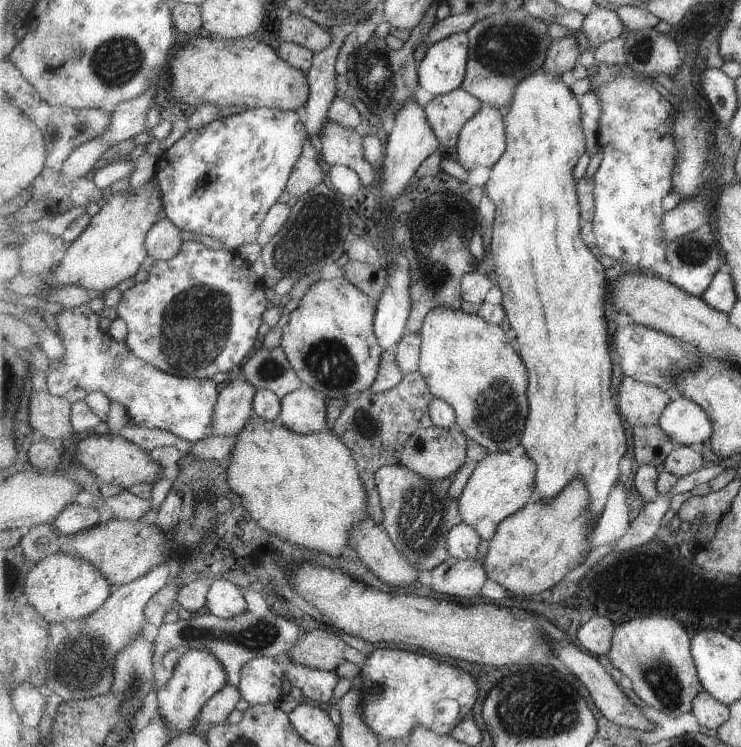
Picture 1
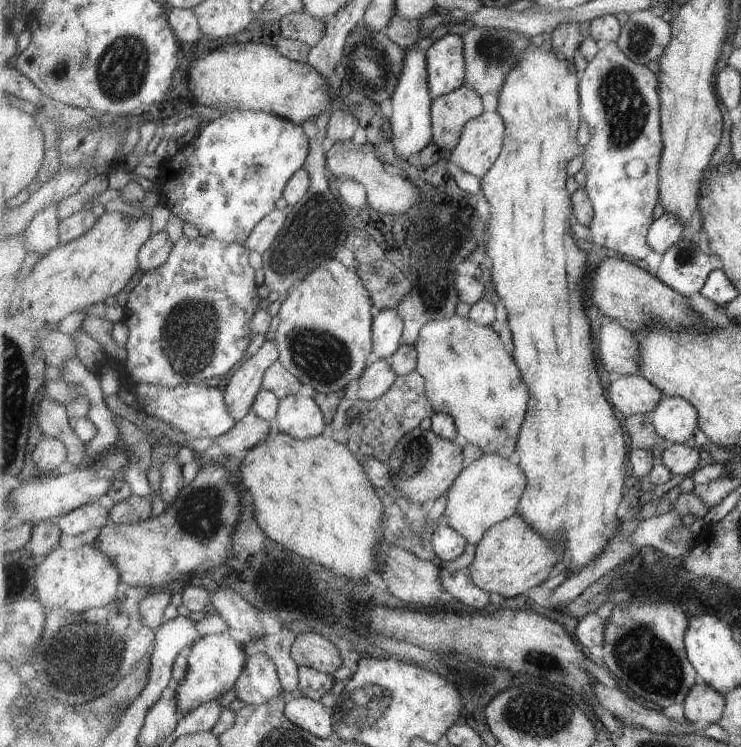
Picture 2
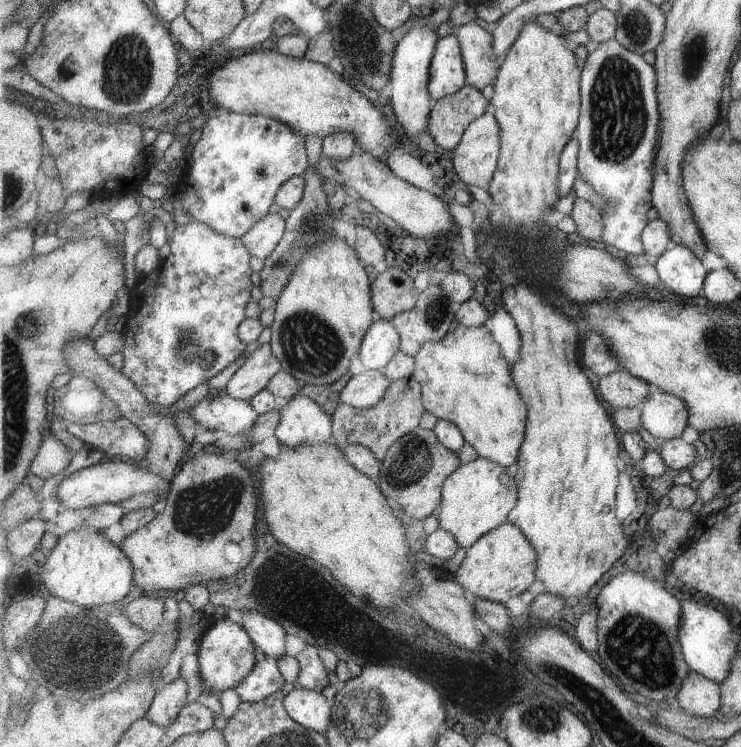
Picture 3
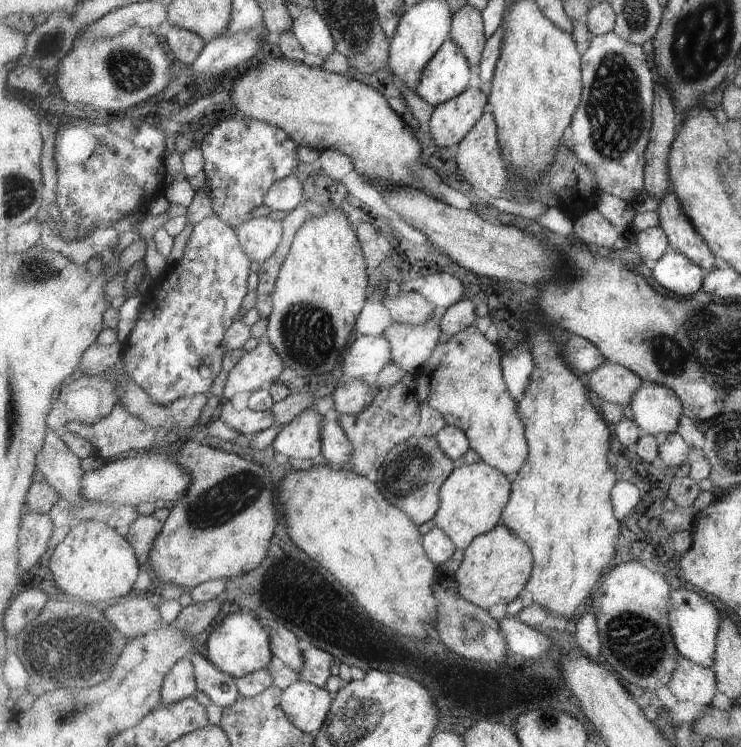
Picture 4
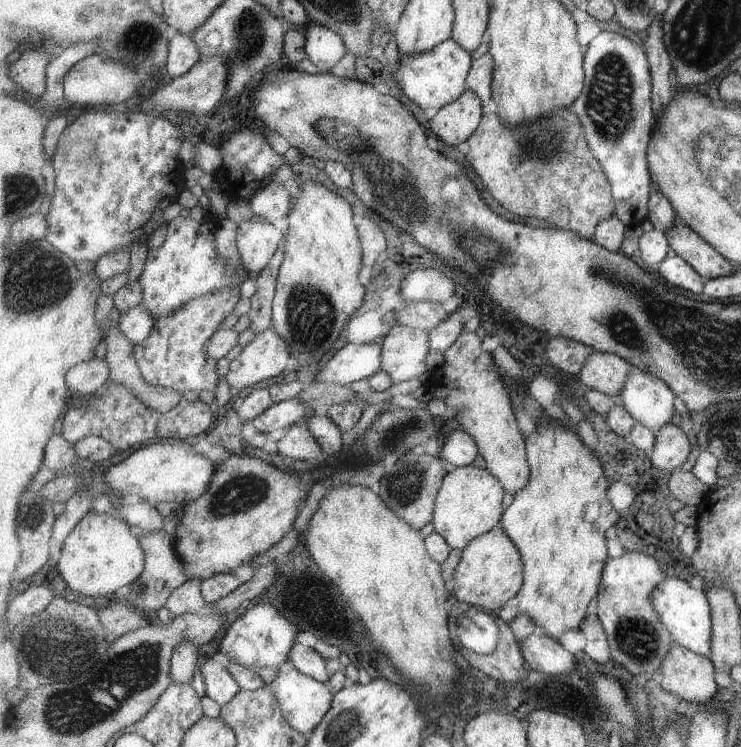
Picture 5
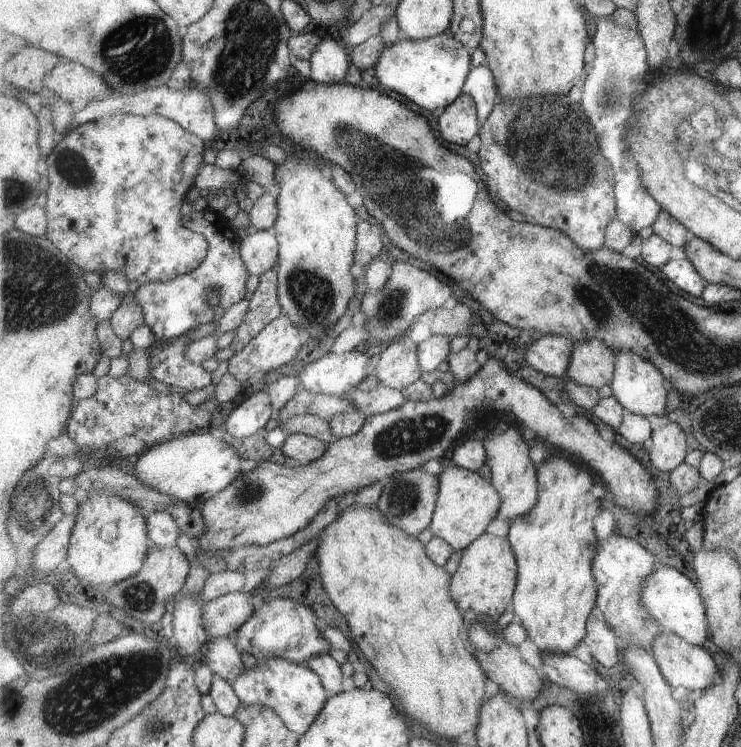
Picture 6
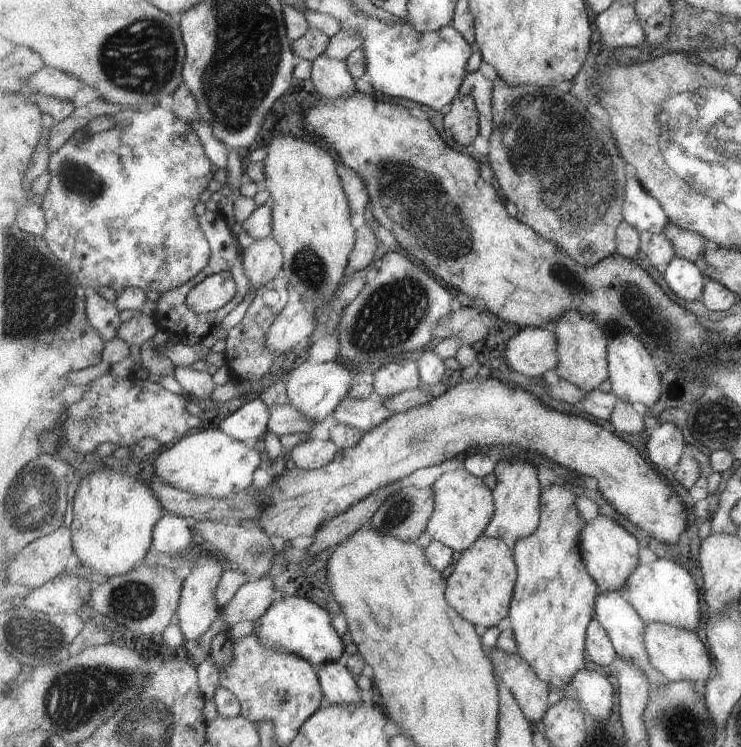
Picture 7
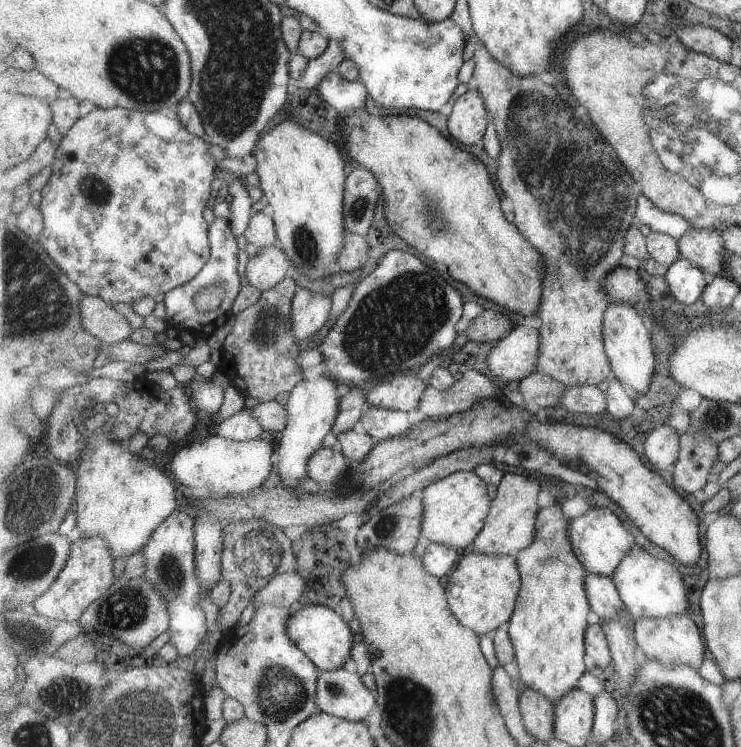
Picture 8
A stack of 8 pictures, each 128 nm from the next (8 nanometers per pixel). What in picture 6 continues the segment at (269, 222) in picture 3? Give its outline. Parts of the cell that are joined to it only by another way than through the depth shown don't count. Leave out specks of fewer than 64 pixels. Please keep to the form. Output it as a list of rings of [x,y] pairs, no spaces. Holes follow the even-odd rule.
[[[274,227],[267,230],[251,230],[242,239],[240,253],[250,274],[260,277],[277,266],[280,244]]]

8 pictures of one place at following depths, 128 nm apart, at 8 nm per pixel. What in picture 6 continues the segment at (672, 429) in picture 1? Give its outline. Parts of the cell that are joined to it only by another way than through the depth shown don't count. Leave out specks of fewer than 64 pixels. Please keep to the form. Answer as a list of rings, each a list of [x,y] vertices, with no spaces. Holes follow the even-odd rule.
[[[619,352],[618,362],[614,372],[614,380],[611,384],[615,398],[630,413],[647,416],[663,416],[667,412],[667,400],[672,384],[663,376],[662,371],[652,362],[645,360],[634,352]]]

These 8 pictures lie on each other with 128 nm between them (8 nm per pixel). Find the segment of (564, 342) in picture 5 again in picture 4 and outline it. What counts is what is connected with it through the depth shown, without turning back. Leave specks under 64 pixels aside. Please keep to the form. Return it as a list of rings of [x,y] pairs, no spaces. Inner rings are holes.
[[[581,335],[573,336],[564,345],[562,352],[570,366],[585,372],[585,374],[591,374],[606,361],[599,347]]]

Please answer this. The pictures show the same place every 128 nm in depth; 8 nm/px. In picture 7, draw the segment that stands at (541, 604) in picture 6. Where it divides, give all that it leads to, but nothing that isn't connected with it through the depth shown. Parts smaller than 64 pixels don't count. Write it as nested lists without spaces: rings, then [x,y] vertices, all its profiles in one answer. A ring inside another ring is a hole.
[[[553,483],[549,488],[544,488],[542,490],[542,514],[538,529],[531,534],[531,536],[520,538],[514,548],[515,562],[518,566],[518,580],[514,588],[514,597],[510,606],[510,624],[508,624],[508,626],[515,631],[518,647],[520,648],[519,654],[529,662],[530,666],[533,667],[534,671],[539,675],[539,678],[547,684],[551,682],[551,678],[555,677],[563,683],[568,684],[577,672],[587,668],[588,665],[585,665],[586,634],[588,626],[593,620],[593,614],[595,615],[597,613],[595,607],[598,602],[598,594],[600,593],[598,590],[598,582],[595,582],[595,579],[591,576],[580,548],[582,544],[582,532],[588,522],[586,518],[583,518],[583,515],[578,509],[578,504],[576,503],[579,494],[577,487],[570,486],[566,483],[563,483],[563,486],[559,486],[558,483]]]

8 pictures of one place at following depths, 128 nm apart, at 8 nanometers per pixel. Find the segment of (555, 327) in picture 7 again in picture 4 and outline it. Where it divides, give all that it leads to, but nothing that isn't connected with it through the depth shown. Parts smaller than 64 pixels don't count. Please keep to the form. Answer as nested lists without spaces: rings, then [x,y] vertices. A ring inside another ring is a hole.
[[[605,361],[589,374],[589,384],[603,401],[630,406],[644,380],[630,368]]]

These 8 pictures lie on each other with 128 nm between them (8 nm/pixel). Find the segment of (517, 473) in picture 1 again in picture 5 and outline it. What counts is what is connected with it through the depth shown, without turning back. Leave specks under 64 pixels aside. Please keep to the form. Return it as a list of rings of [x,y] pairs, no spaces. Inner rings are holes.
[[[475,465],[456,467],[447,473],[438,492],[432,524],[453,548],[462,551],[474,538],[491,532],[499,522],[502,522],[507,504],[506,488],[489,469]]]

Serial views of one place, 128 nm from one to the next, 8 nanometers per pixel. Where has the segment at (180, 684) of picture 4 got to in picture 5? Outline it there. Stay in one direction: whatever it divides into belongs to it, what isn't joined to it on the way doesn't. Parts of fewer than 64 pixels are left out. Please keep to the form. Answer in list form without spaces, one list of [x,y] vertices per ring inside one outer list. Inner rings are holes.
[[[183,641],[174,652],[171,661],[171,678],[176,683],[193,682],[197,671],[200,670],[199,644],[191,641]]]

